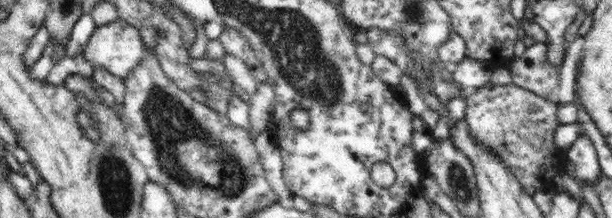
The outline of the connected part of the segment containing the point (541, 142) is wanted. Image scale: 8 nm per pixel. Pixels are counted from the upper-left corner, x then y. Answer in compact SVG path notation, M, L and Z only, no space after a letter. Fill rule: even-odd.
M512 83L502 86L488 84L465 100L466 113L462 116L471 136L487 150L499 154L526 193L533 196L537 190L552 188L545 175L549 169L558 169L559 163L557 153L560 148L554 143L554 131L561 124L557 120L559 104L556 104L556 98L537 96Z

